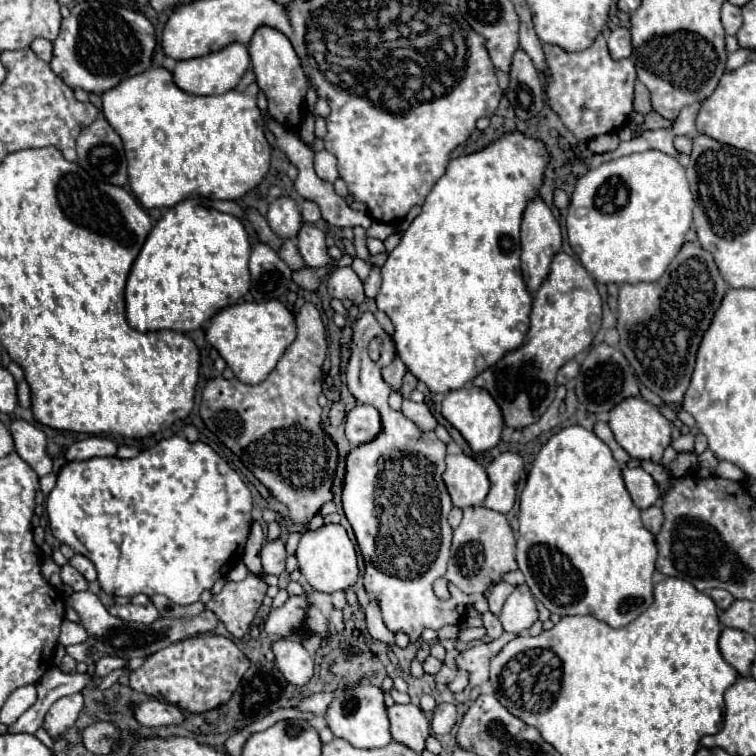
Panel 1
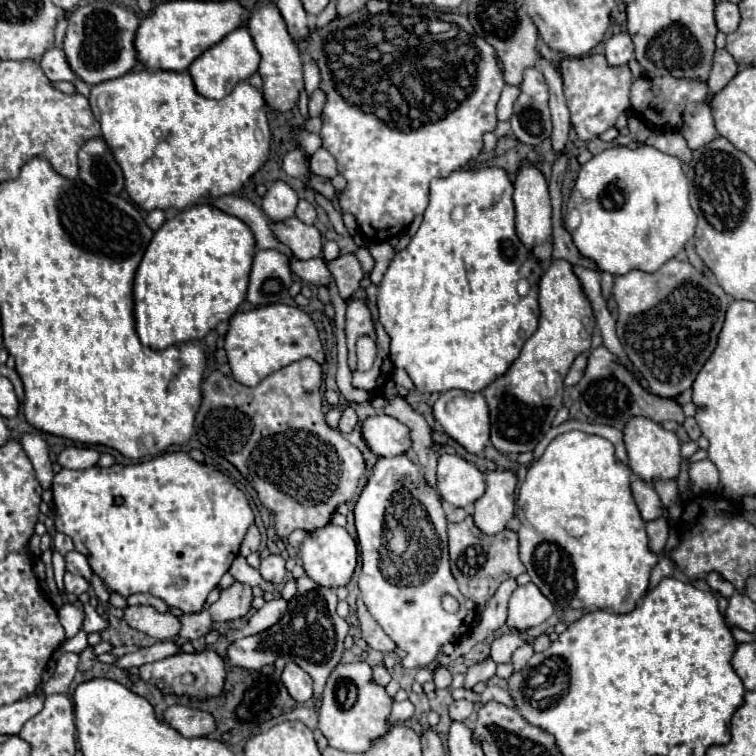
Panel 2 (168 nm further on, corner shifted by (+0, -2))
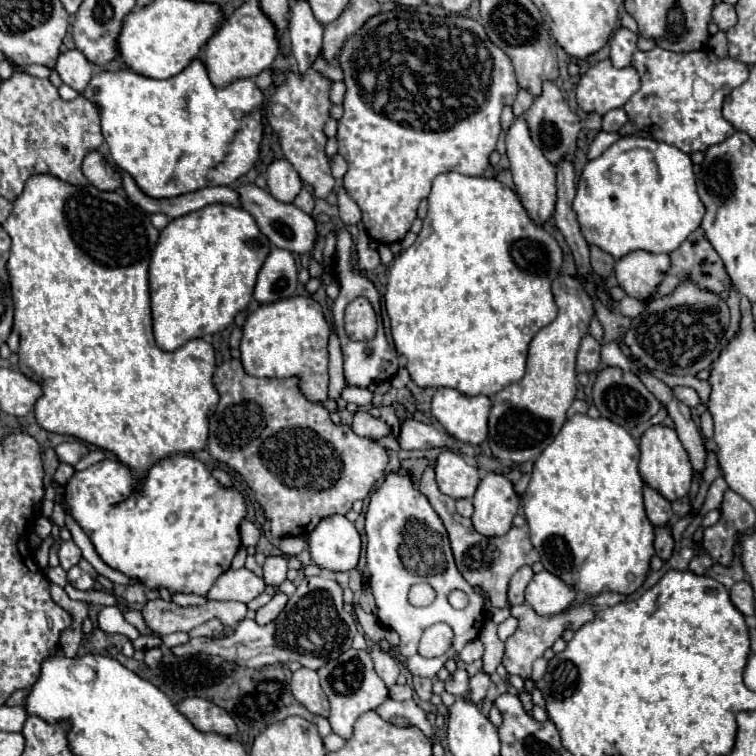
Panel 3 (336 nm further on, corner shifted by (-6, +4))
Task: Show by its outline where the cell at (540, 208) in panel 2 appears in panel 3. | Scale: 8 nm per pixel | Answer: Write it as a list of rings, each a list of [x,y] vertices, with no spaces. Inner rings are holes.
[[[515,117],[511,127],[507,129],[507,155],[509,155],[509,167],[511,173],[515,173],[515,189],[521,199],[521,205],[529,213],[531,221],[539,227],[543,227],[553,211],[555,211],[555,201],[557,201],[557,189],[555,189],[555,165],[551,165],[541,149],[531,141],[527,123],[521,117]]]

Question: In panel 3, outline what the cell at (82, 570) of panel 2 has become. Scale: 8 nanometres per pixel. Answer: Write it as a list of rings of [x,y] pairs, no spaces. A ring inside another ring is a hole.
[[[63,541],[61,547],[59,547],[59,561],[61,561],[61,567],[65,571],[69,571],[73,565],[77,565],[81,559],[81,549],[73,543],[73,541]]]

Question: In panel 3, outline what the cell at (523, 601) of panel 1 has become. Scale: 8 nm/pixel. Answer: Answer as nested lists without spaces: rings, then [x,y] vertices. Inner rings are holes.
[[[541,571],[527,585],[525,603],[531,605],[537,615],[555,615],[561,613],[575,599],[575,595],[577,593],[563,585],[559,577]]]

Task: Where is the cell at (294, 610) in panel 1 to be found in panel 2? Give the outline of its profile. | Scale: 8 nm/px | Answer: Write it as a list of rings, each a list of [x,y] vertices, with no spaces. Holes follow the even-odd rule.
[[[273,599],[273,601],[267,601],[259,611],[253,613],[253,617],[249,619],[247,627],[242,630],[230,630],[224,635],[224,638],[232,643],[241,637],[257,635],[269,627],[273,627],[281,615],[287,611],[287,601],[285,599]]]

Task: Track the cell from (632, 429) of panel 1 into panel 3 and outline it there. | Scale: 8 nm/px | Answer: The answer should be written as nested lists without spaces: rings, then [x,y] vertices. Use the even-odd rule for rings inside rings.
[[[651,425],[639,441],[639,449],[641,449],[641,459],[639,459],[639,473],[643,477],[643,481],[647,485],[651,485],[653,489],[659,489],[659,493],[663,493],[663,497],[667,497],[669,501],[681,499],[689,493],[691,487],[691,477],[693,477],[693,467],[689,461],[689,455],[683,447],[683,443],[679,441],[675,429],[669,429],[665,425]]]

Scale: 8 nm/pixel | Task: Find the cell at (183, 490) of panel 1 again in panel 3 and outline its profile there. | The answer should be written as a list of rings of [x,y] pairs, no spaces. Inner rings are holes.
[[[191,455],[157,461],[139,479],[127,465],[105,459],[73,473],[65,485],[65,501],[109,567],[169,593],[207,595],[239,551],[239,525],[247,515],[245,497],[235,487],[223,487]]]

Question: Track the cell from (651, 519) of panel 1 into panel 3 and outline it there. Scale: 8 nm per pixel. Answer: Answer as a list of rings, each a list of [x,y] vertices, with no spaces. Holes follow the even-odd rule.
[[[655,527],[655,551],[657,551],[657,557],[667,561],[671,557],[673,545],[675,545],[675,541],[673,541],[673,535],[671,535],[671,527]]]

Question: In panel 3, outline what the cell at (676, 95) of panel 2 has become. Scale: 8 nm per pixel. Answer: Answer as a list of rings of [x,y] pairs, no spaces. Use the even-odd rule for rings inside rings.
[[[655,47],[645,53],[635,51],[631,65],[641,77],[641,89],[627,101],[623,109],[635,123],[637,131],[647,131],[657,141],[675,145],[683,153],[705,151],[707,147],[725,141],[727,137],[731,137],[731,133],[735,133],[733,125],[727,123],[721,115],[721,103],[731,89],[735,89],[747,79],[749,67],[745,63],[729,57],[719,59],[711,49],[695,53],[667,53],[665,49]],[[695,77],[705,79],[715,89],[713,97],[705,103],[695,101],[691,95],[691,85]]]

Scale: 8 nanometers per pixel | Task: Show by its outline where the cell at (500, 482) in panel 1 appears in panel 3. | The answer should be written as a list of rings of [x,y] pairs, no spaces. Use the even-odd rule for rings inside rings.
[[[487,473],[473,497],[475,529],[487,537],[499,537],[511,529],[519,509],[519,497],[513,483],[501,473]]]

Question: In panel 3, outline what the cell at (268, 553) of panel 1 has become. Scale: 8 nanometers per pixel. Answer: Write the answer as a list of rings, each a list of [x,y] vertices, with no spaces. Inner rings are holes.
[[[283,555],[267,557],[263,563],[263,579],[267,585],[279,587],[287,579],[287,559]]]

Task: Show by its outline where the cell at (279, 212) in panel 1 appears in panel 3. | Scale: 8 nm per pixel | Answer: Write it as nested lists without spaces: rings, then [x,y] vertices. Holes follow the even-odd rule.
[[[285,159],[273,161],[267,169],[267,189],[269,193],[283,203],[293,203],[301,191],[301,179],[295,173],[293,165]]]

